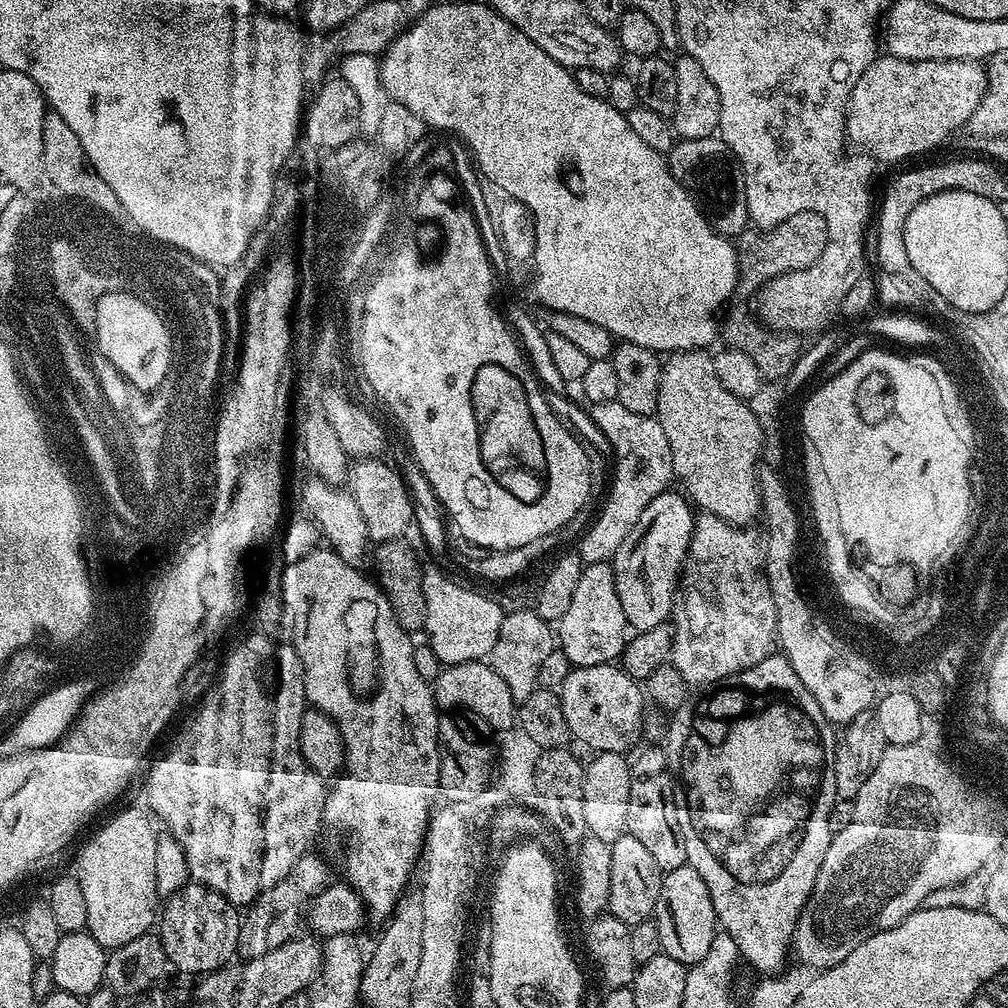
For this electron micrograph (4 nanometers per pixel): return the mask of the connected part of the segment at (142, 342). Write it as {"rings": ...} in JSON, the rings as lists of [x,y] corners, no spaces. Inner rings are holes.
{"rings":[[[106,294],[96,306],[96,338],[102,354],[134,386],[144,392],[156,388],[156,380],[164,376],[164,364],[168,364],[168,336],[164,336],[164,324],[152,316],[152,304],[144,308],[138,294]]]}

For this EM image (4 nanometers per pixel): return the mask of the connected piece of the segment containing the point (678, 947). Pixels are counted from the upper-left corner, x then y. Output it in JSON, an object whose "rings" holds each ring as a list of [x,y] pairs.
{"rings":[[[687,862],[680,868],[663,873],[662,890],[658,894],[654,923],[658,926],[658,938],[663,955],[674,958],[686,966],[697,964],[706,958],[706,950],[718,931],[718,921],[710,890],[702,882],[702,874],[694,870]]]}

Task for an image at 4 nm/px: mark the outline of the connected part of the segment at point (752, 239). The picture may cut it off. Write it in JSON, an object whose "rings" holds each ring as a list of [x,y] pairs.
{"rings":[[[793,212],[785,215],[773,228],[744,231],[735,241],[740,266],[735,295],[751,301],[754,293],[775,276],[811,268],[822,254],[822,250],[826,250],[827,241],[826,218],[822,218],[822,214],[817,212]]]}

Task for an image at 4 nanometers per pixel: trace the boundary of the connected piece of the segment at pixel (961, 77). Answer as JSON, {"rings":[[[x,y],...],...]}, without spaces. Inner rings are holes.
{"rings":[[[887,54],[877,55],[866,66],[862,78],[858,78],[848,99],[848,114],[844,118],[847,143],[881,165],[896,164],[938,147],[951,132],[963,129],[974,110],[978,110],[988,89],[988,72],[984,67],[975,60],[903,60]]]}

